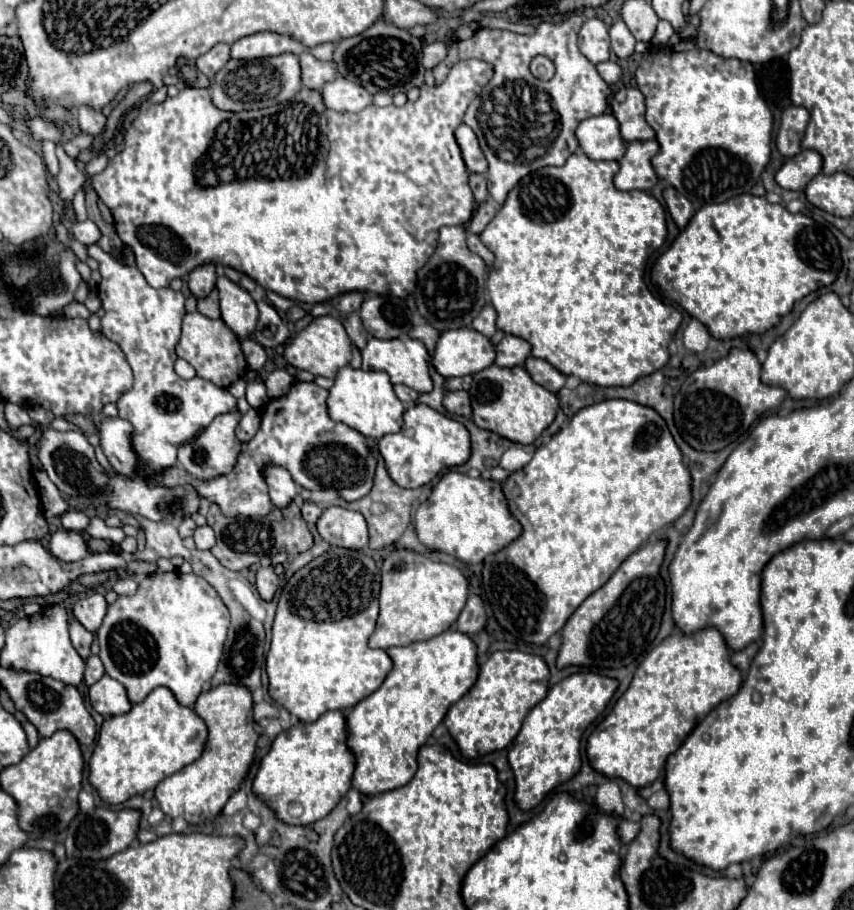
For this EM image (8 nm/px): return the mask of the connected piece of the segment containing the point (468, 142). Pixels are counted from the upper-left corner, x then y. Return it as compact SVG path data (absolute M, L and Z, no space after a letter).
M461 123L455 129L455 139L457 139L457 145L461 149L461 157L467 165L467 169L475 171L475 173L485 173L487 161L485 161L485 155L479 151L479 143L477 143L475 133L465 123Z

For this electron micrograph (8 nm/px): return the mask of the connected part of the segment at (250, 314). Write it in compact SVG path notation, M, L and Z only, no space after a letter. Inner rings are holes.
M227 277L217 279L217 289L219 289L219 301L221 301L221 319L241 339L249 337L257 323L255 301L247 291L231 283Z

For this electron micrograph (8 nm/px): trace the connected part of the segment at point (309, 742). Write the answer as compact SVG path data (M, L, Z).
M327 711L313 723L299 723L283 733L263 757L253 791L285 823L311 825L323 819L351 789L355 773L355 753L347 745L349 731L343 711Z

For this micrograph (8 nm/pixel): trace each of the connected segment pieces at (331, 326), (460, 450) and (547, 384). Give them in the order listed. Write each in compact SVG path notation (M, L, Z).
M333 315L315 317L303 331L299 331L295 335L293 343L289 347L285 347L283 357L295 369L303 369L303 371L309 371L313 375L321 375L321 377L333 379L335 371L339 367L349 365L349 361L351 361L351 339L347 337L343 323L339 319L335 319Z
M415 403L403 413L401 431L379 439L379 451L385 459L389 477L399 487L421 487L431 483L443 469L463 465L471 455L471 441L463 423L445 417L423 403Z
M527 357L523 367L527 369L527 373L531 375L531 379L533 379L537 385L545 387L545 389L551 391L551 393L559 391L559 389L565 385L565 375L559 373L557 369L553 369L553 367L551 367L547 361L543 361L543 359Z

